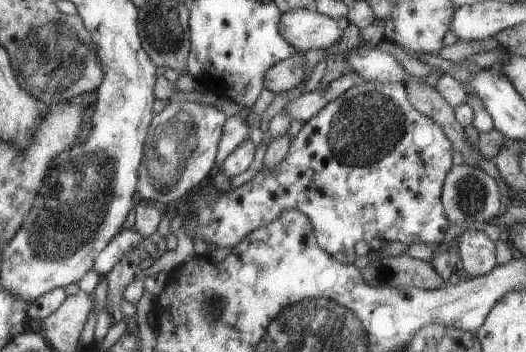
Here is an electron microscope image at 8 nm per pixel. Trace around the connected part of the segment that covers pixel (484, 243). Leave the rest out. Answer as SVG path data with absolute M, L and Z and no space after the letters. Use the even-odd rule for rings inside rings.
M467 230L460 237L459 256L468 274L472 277L483 276L496 268L496 244L485 232Z

